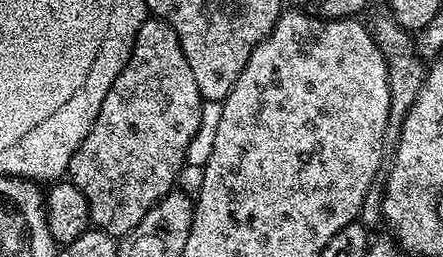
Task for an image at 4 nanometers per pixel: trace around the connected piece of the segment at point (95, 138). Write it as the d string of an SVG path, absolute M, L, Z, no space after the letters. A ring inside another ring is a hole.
M146 17L135 36L135 44L123 72L115 76L111 92L103 96L103 108L99 108L99 116L95 116L91 132L87 132L83 144L79 144L75 156L71 156L67 171L68 181L76 184L83 196L87 196L89 221L96 229L112 234L118 240L124 238L164 194L174 189L180 179L181 168L187 162L185 153L193 137L201 130L201 106L203 99L199 84L195 84L195 75L183 56L175 28L162 18Z

